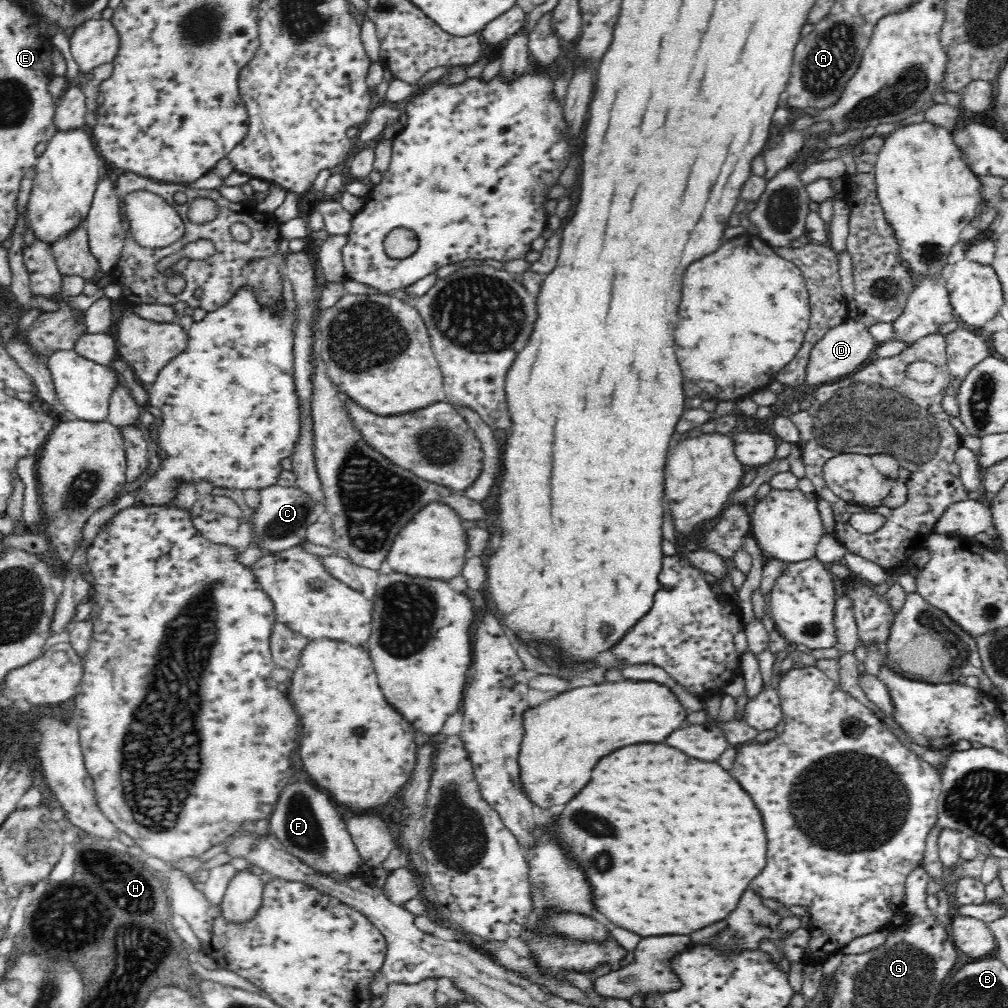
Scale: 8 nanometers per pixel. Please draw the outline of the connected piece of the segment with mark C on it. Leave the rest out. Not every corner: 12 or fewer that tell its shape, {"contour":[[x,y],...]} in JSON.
{"contour":[[295,486],[260,490],[250,512],[252,546],[301,545],[324,503]]}

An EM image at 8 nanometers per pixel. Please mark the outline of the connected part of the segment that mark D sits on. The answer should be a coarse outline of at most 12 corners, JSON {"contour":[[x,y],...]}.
{"contour":[[847,316],[813,346],[805,381],[820,385],[854,372],[876,342]]}

